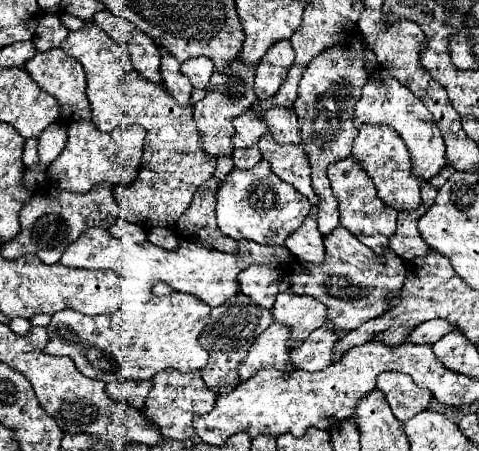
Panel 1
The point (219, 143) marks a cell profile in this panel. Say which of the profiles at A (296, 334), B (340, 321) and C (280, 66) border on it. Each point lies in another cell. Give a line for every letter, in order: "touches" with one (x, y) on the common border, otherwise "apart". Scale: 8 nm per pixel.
A: apart
B: apart
C: touches (253, 85)

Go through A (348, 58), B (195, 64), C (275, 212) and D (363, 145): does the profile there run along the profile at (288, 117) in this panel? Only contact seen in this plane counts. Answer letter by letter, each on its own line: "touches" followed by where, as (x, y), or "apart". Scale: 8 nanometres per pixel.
A: touches (298, 124)
B: apart
C: apart
D: apart

